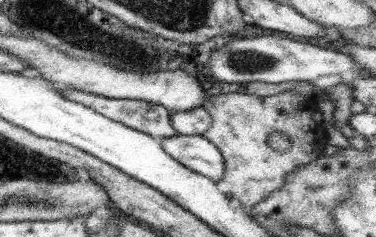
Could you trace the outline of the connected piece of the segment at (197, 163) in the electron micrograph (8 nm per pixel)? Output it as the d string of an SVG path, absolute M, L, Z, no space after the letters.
M176 134L162 139L162 148L180 164L207 176L219 185L224 176L224 157L210 140L202 135Z

